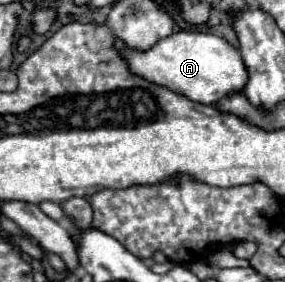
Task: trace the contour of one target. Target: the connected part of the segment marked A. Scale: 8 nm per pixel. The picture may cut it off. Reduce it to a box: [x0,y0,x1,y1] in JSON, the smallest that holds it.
[114,30,248,104]

